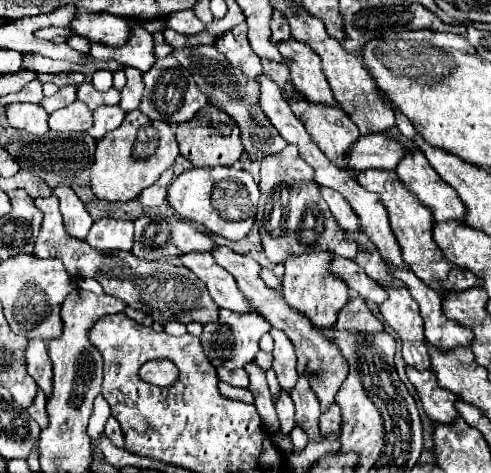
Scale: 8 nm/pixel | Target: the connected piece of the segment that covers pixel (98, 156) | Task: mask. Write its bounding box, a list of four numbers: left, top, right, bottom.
[90,110,178,202]

